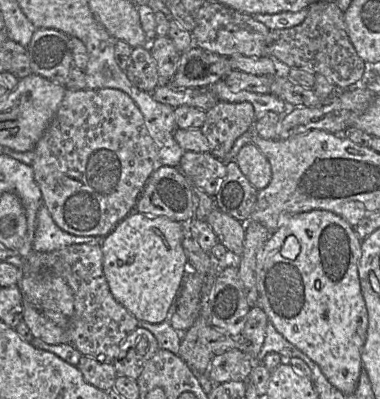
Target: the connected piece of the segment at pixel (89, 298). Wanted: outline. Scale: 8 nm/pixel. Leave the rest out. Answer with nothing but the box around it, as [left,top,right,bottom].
[20,243,139,363]

